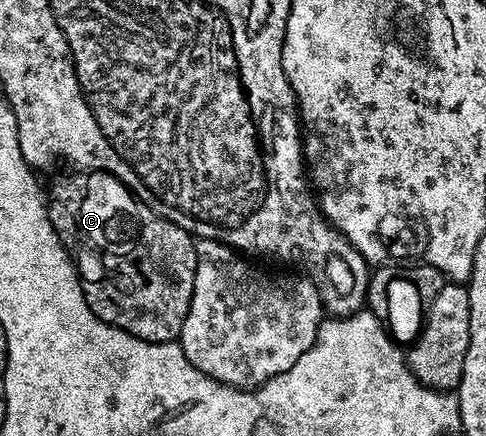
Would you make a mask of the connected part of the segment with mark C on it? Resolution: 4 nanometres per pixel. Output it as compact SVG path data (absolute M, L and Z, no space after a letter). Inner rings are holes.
M93 171L90 173L71 173L75 175L63 175L55 184L49 187L49 210L51 212L51 224L55 226L55 231L59 239L66 247L68 255L71 256L75 270L78 271L80 280L83 284L83 293L87 297L89 309L101 321L109 325L119 327L131 335L137 336L138 339L144 339L150 343L174 343L179 338L181 329L185 325L185 317L191 308L191 298L193 297L193 281L195 280L195 270L197 269L197 243L191 232L178 227L176 223L171 223L167 219L162 219L157 212L150 207L143 206L129 188L117 178L104 171Z

